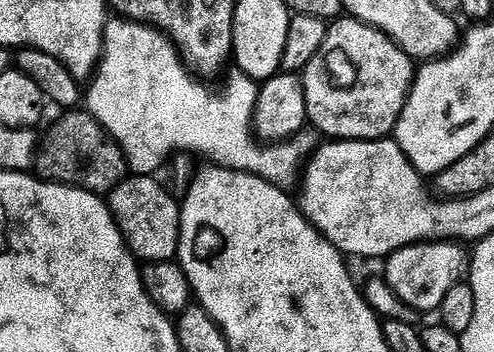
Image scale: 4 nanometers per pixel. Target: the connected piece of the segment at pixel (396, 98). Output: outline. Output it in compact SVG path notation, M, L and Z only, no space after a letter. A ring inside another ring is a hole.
M335 19L300 76L309 123L334 140L389 137L410 95L415 75L411 57L383 32L361 20Z

